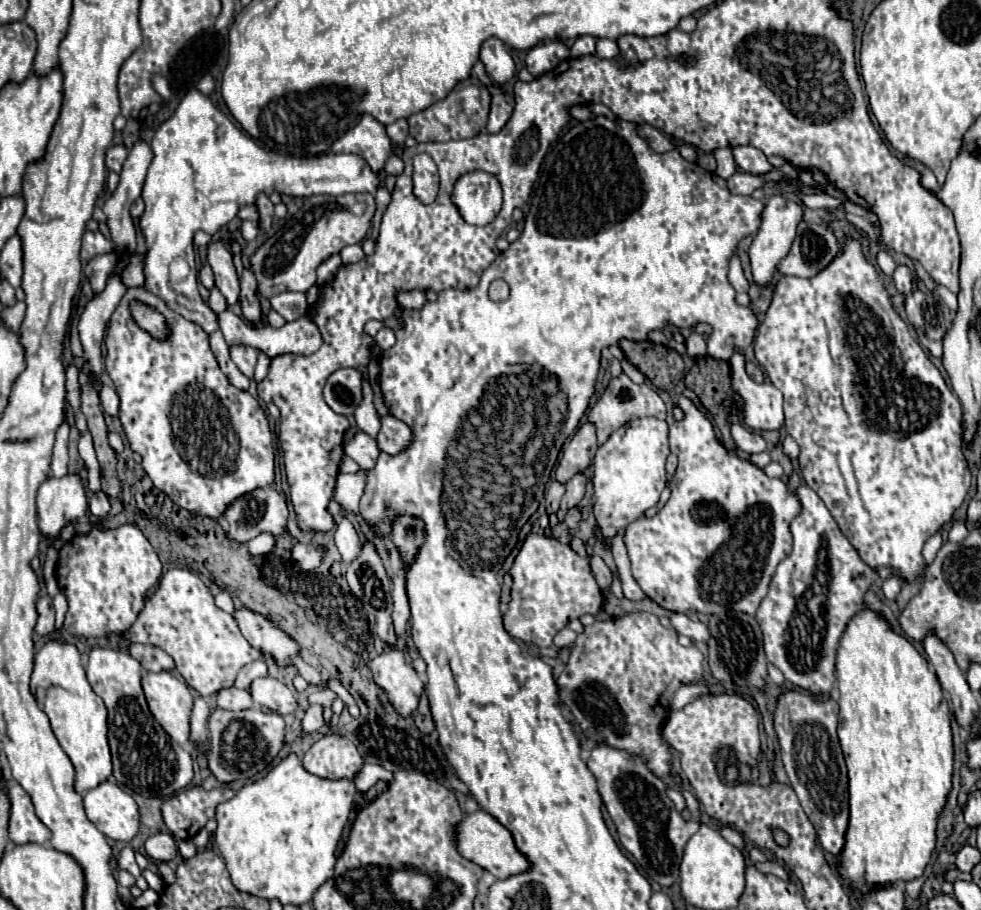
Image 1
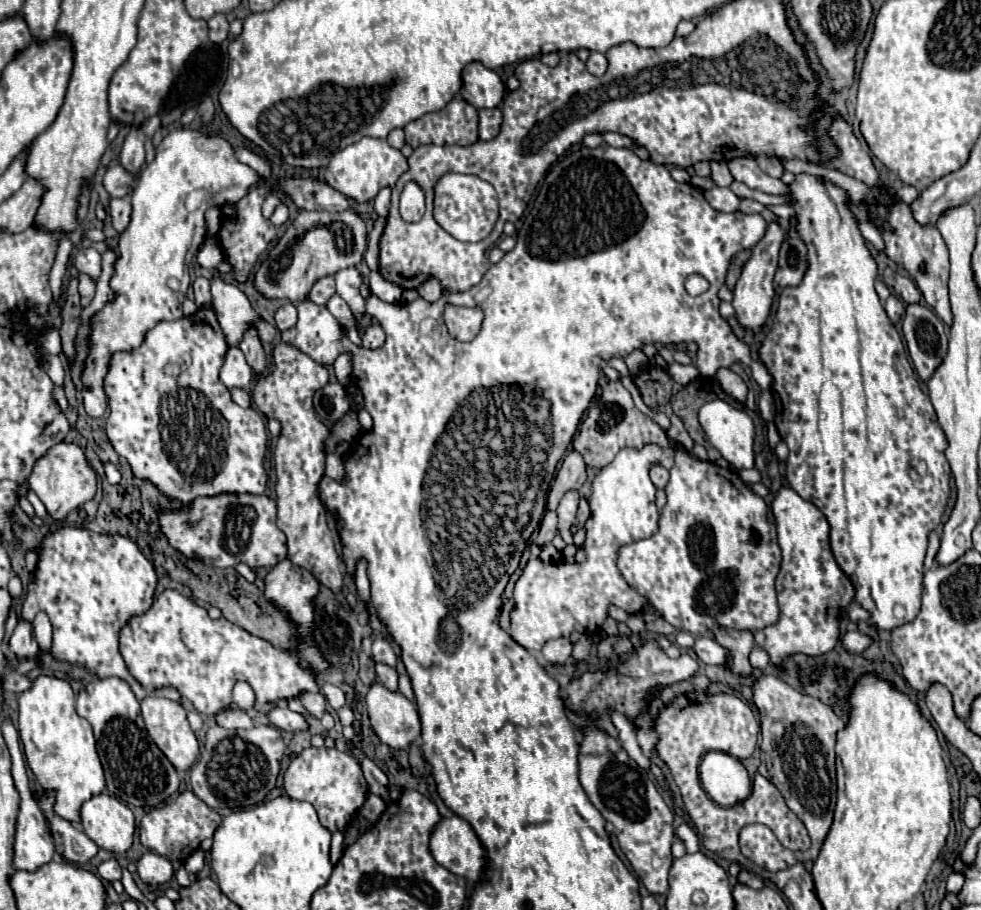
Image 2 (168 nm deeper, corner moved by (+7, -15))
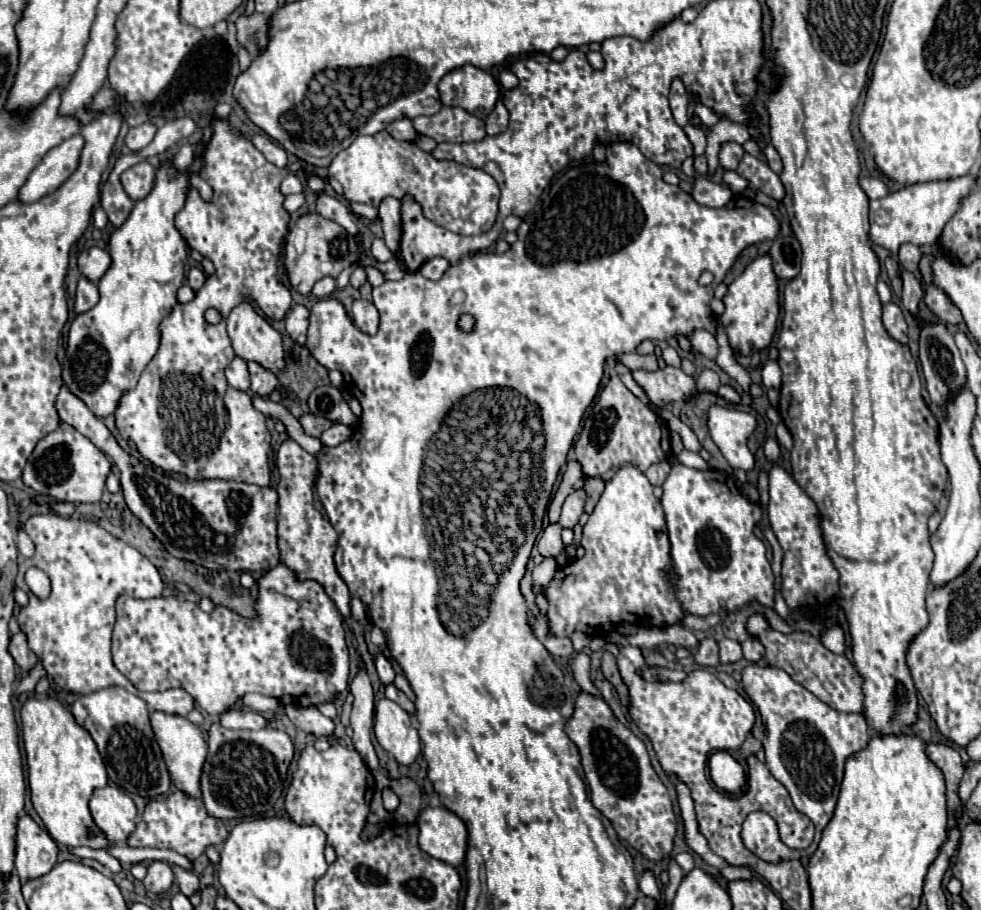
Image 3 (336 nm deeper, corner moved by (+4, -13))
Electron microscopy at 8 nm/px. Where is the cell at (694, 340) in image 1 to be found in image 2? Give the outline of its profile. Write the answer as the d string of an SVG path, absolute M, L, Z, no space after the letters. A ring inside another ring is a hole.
M672 363L668 367L668 371L670 371L670 377L674 379L674 383L678 383L678 385L686 385L700 375L700 371L694 365L680 365L680 363Z

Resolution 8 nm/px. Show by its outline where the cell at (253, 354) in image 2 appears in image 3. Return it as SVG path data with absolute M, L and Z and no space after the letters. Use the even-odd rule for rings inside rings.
M249 361L249 373L251 373L251 391L255 395L269 395L273 389L279 389L281 383L277 381L273 371L267 371L255 361Z

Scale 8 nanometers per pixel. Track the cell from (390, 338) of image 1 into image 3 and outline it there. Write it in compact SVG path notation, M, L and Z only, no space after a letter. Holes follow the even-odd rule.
M359 299L353 303L353 323L367 335L375 335L379 331L379 313L371 301Z

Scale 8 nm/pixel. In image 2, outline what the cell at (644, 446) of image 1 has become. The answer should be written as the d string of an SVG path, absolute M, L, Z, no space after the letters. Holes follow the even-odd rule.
M646 445L642 451L638 449L622 449L614 461L610 465L606 465L594 479L592 483L592 495L590 495L590 519L586 521L586 541L582 545L582 549L586 551L586 561L583 563L558 563L558 565L546 565L542 563L538 557L530 557L528 565L522 571L522 577L518 579L516 587L514 587L514 601L516 607L512 611L512 627L510 627L510 635L516 643L520 643L522 647L526 647L528 651L540 651L542 645L548 639L558 639L558 637L570 637L572 631L584 633L584 635L594 635L596 631L600 631L602 623L608 617L608 607L616 605L620 609L624 609L628 615L634 615L638 611L642 611L644 607L648 607L646 599L642 599L642 595L638 595L638 591L634 591L622 577L622 573L618 571L616 559L618 559L618 547L630 545L638 539L648 539L650 535L654 535L658 531L658 509L654 505L654 493L656 487L650 481L650 467L652 465L670 466L674 465L674 449L662 449L658 445Z

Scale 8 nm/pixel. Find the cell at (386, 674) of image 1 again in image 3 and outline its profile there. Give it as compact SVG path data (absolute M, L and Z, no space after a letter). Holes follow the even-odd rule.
M387 697L375 705L375 735L379 745L401 765L411 765L421 753L421 739L411 715Z

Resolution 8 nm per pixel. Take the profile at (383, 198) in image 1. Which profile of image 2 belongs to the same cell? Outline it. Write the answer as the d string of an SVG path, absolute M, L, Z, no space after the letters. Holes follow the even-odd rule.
M378 217L376 223L374 223L374 229L372 229L370 237L368 237L368 249L366 249L364 259L366 259L366 263L368 263L368 267L372 271L378 271L378 243L380 243L384 227L386 227L386 219Z

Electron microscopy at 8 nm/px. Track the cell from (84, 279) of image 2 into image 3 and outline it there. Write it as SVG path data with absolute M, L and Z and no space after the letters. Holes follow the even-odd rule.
M87 277L79 279L77 285L77 297L75 297L75 313L89 311L99 301L99 289L95 283L91 283Z

